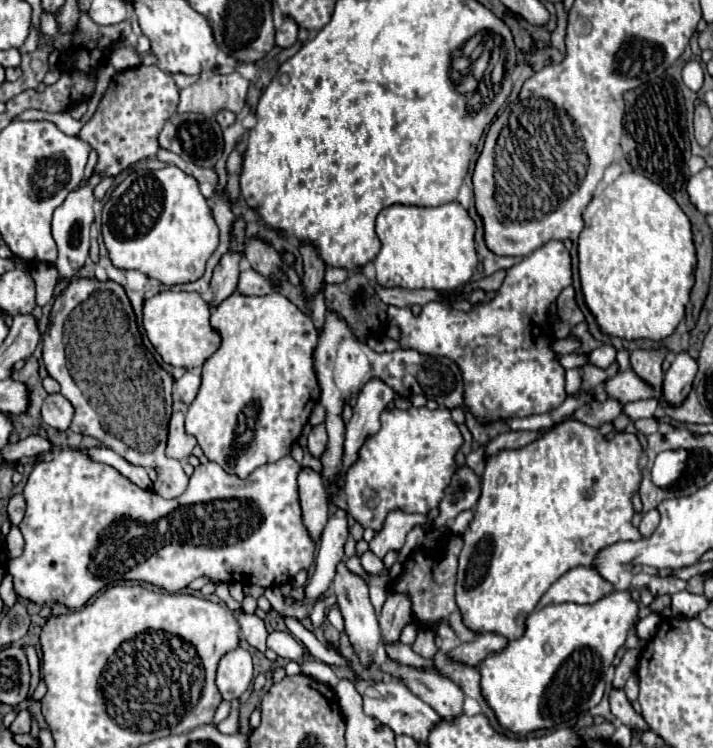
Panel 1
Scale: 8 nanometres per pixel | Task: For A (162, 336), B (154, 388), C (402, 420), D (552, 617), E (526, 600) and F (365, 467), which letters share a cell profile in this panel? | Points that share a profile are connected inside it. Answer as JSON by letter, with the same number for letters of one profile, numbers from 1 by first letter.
{"A":1,"B":2,"C":3,"D":4,"E":5,"F":3}

